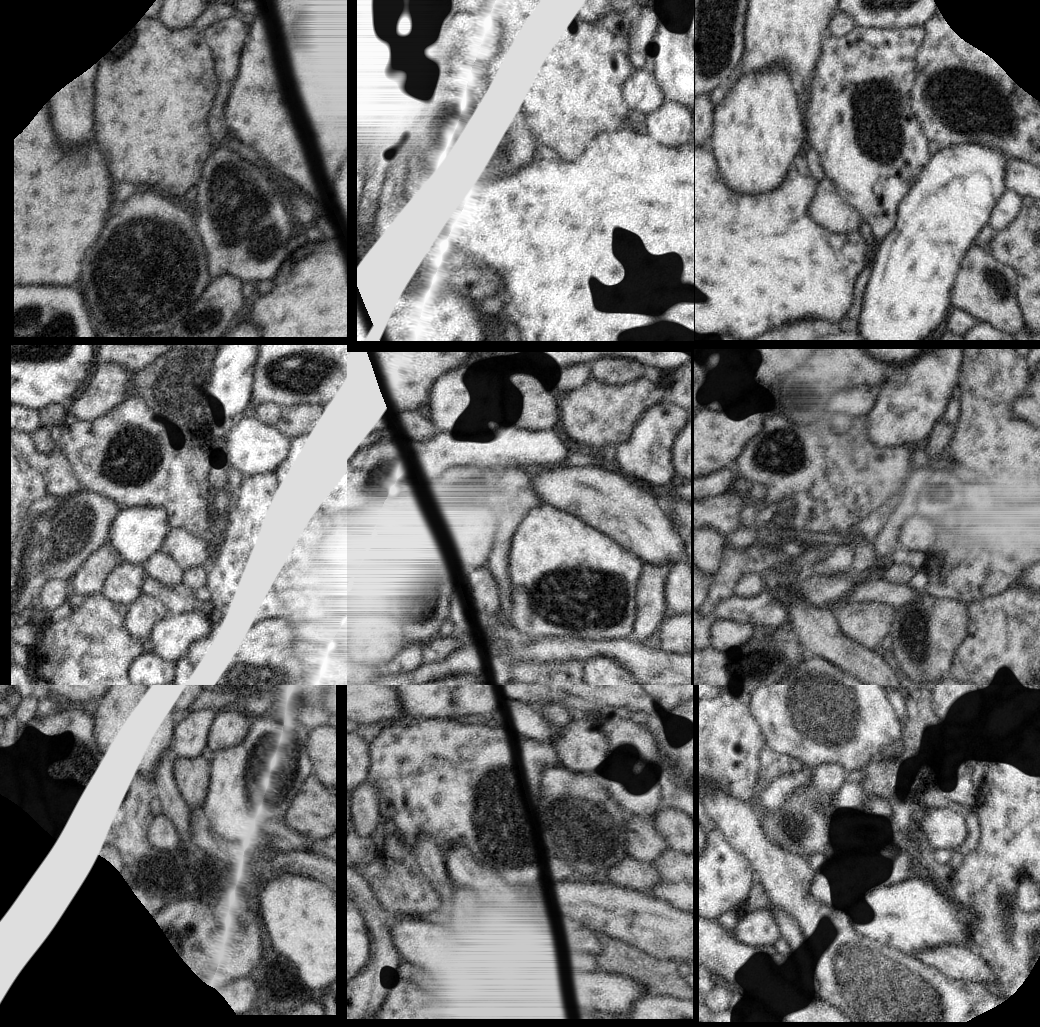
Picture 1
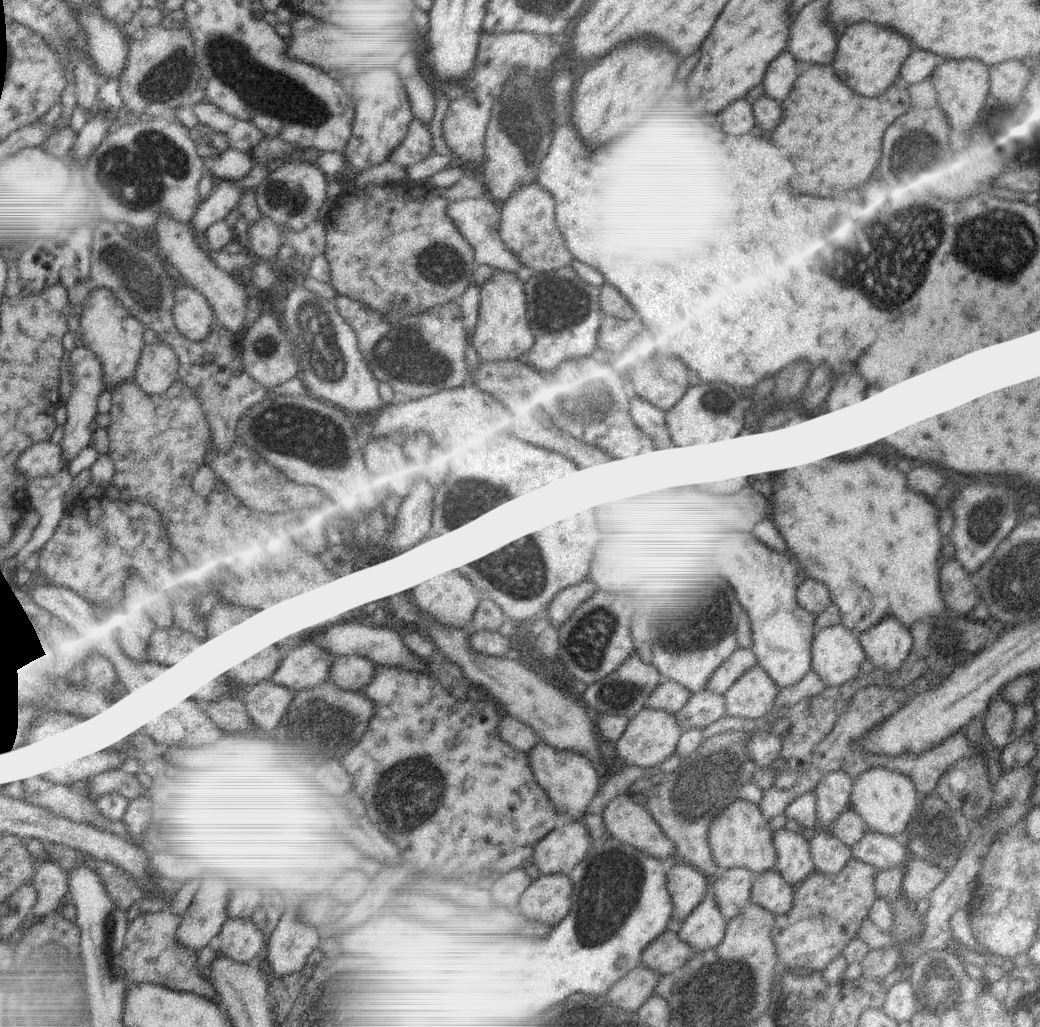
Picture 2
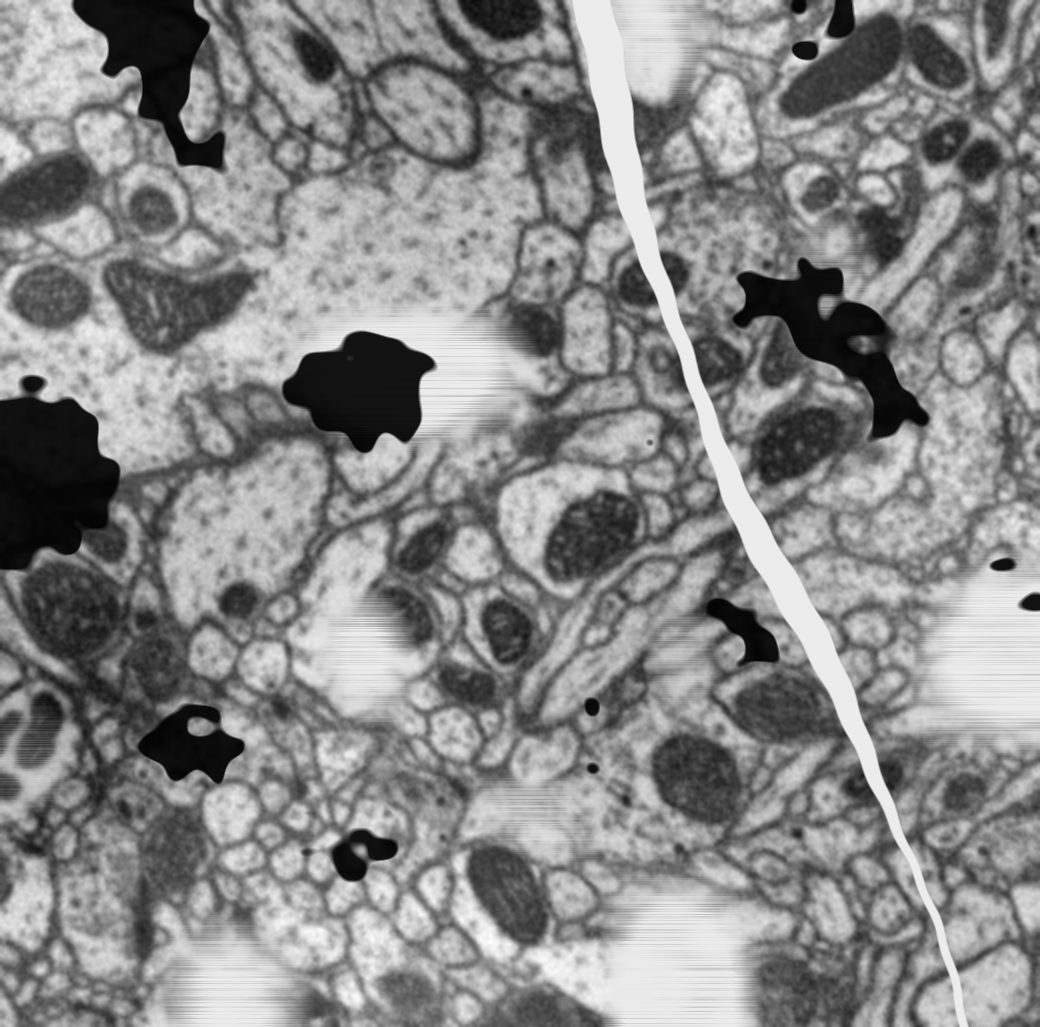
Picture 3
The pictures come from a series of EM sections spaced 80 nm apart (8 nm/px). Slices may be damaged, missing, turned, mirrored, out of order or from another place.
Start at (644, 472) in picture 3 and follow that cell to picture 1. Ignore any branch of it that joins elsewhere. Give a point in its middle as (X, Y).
(685, 592)

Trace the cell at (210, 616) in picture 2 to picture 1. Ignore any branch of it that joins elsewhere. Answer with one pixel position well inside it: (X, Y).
(678, 830)

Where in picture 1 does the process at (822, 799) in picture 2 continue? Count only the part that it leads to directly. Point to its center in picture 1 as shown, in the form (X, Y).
(182, 547)

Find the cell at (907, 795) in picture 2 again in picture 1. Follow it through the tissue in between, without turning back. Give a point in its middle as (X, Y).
(137, 533)

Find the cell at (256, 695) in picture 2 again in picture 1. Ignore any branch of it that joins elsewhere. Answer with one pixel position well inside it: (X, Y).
(647, 844)

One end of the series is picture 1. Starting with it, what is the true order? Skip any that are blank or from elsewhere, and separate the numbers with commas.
1, 3, 2

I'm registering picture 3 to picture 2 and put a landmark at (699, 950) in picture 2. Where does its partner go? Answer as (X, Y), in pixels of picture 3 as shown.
(425, 950)

